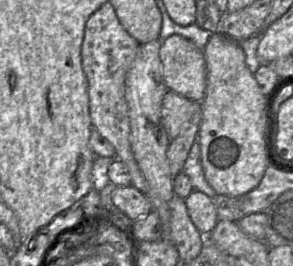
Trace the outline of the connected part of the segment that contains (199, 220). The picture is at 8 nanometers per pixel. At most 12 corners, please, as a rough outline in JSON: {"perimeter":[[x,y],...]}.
{"perimeter":[[194,190],[188,214],[204,235],[212,233],[218,214],[212,198]]}

